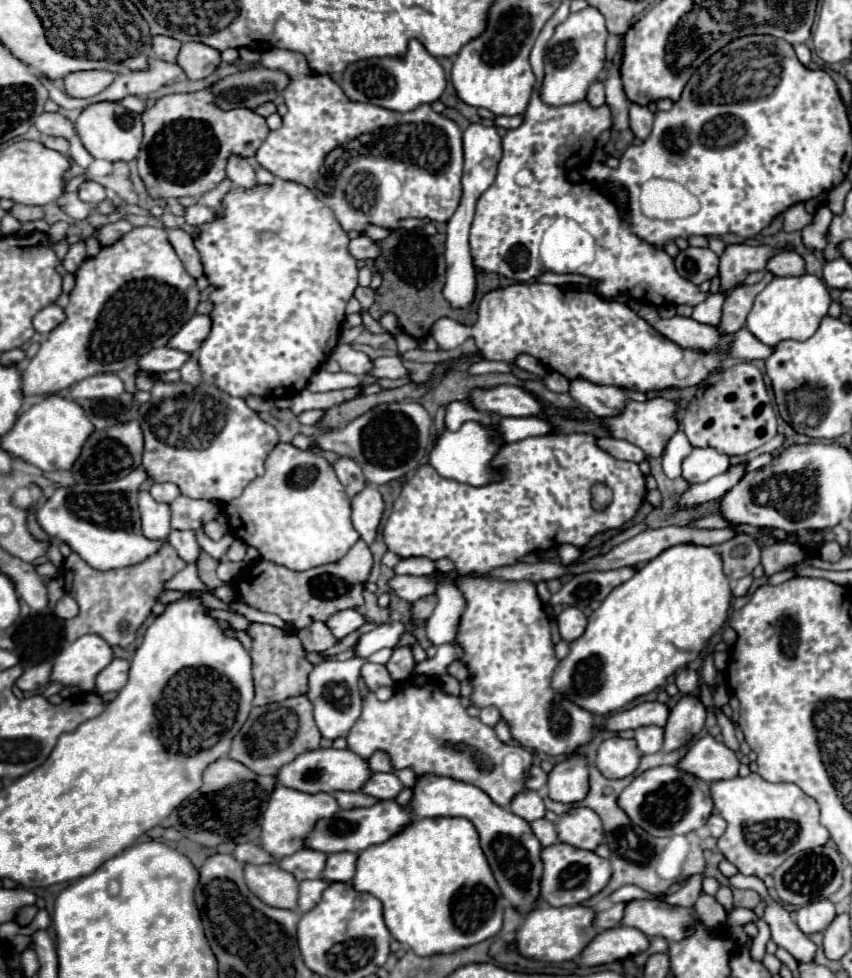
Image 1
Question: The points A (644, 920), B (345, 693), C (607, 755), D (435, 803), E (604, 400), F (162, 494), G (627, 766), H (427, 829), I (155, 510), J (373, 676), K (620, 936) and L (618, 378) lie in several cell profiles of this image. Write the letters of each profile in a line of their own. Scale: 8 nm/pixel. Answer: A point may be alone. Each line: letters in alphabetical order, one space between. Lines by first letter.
A
B
C G
D
E
F
H
I
J
K
L

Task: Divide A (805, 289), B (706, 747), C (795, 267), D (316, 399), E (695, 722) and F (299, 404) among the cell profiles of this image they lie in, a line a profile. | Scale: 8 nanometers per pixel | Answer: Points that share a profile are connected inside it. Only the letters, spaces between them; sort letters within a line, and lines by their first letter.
A
B
C
D F
E

